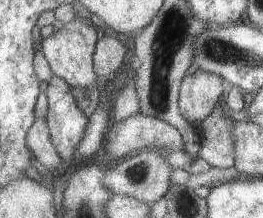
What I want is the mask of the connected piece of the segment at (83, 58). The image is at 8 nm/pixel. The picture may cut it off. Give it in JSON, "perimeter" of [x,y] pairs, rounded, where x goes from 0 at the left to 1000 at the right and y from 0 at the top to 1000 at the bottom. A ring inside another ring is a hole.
{"perimeter":[[[316,83],[278,87],[262,106],[243,106],[236,133],[205,138],[202,151],[163,188],[160,243],[179,271],[194,330],[209,349],[255,362],[278,404],[312,399],[331,408],[365,385],[369,326],[361,326],[361,289],[354,252],[369,225],[384,142],[365,119],[365,96],[346,96],[346,115],[331,115],[331,92]]]}

